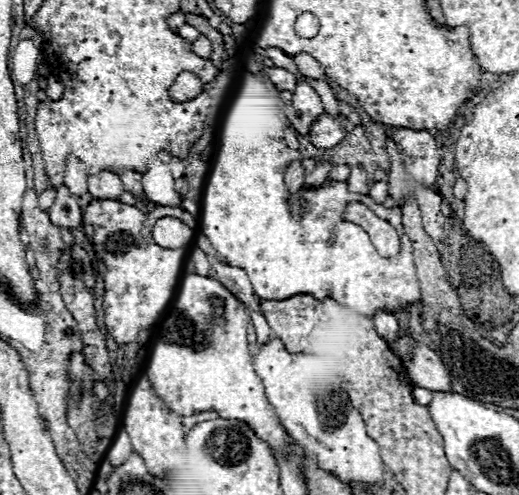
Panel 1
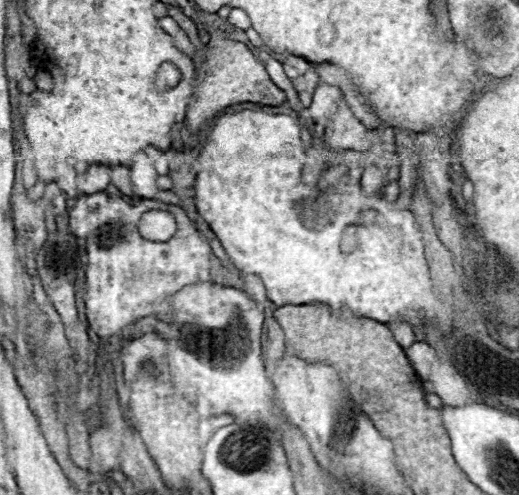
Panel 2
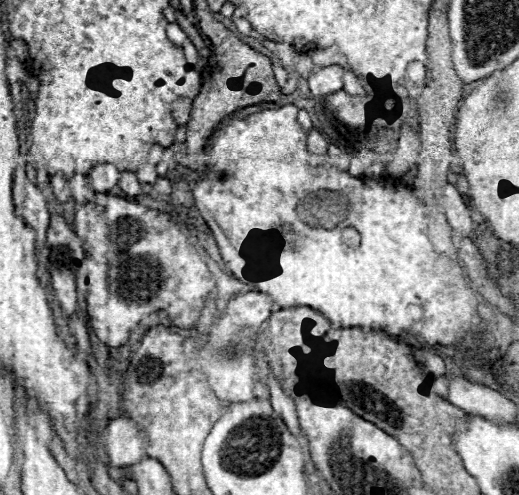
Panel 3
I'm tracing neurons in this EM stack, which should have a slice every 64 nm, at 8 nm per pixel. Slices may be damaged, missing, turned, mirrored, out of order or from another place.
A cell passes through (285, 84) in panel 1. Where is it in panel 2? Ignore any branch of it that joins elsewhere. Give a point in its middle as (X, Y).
(308, 83)

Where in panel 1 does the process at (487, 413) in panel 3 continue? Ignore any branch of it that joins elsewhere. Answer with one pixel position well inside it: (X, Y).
(426, 371)

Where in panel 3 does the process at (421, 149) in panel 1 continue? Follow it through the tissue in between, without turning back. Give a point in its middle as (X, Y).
(459, 216)

